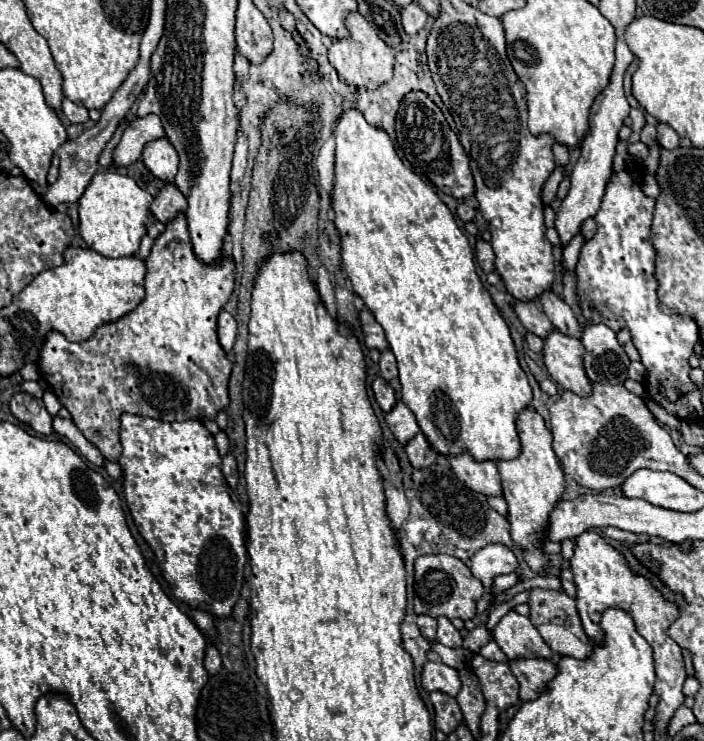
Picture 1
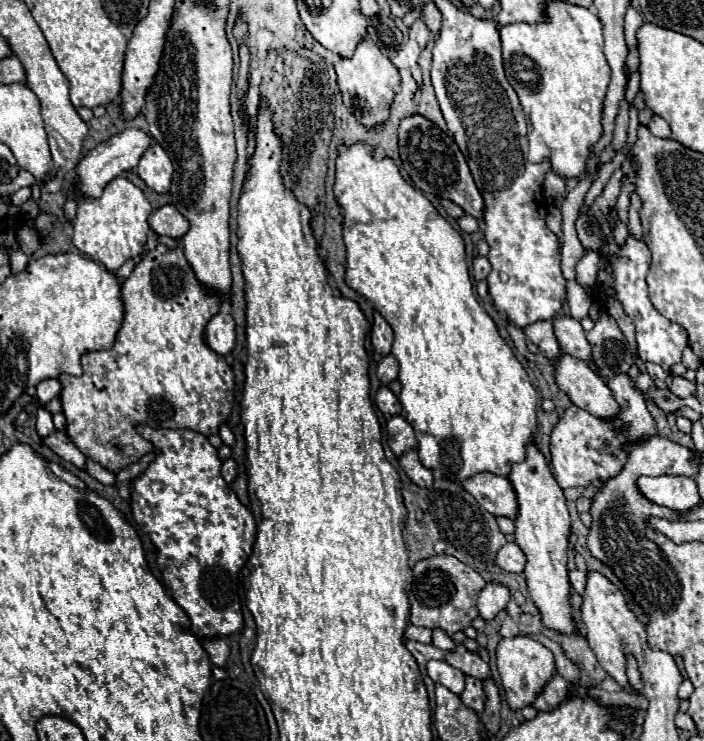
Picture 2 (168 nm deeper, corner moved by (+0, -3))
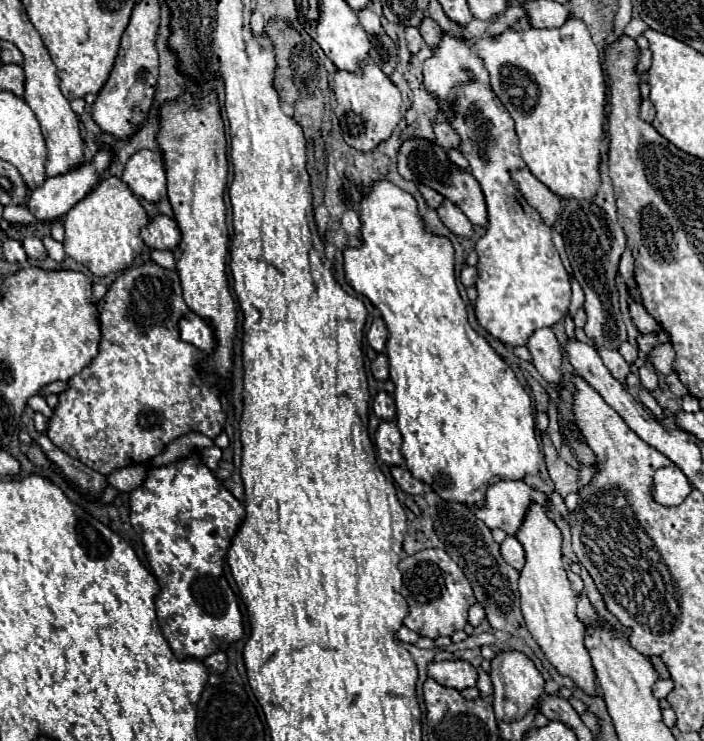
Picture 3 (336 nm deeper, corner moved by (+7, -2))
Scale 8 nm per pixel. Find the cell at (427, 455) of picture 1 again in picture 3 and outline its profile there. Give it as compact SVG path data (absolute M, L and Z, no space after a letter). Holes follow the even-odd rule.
M393 465L393 467L391 467L391 475L393 475L395 483L397 483L405 493L411 493L411 495L421 495L421 493L423 493L423 483L417 481L405 467Z

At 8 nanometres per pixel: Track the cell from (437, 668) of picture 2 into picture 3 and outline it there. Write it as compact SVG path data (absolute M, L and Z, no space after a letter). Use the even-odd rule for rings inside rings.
M431 661L427 665L427 675L431 679L435 679L437 683L445 685L445 687L453 687L457 691L467 689L467 687L475 687L477 681L477 673L473 669L471 663L467 661Z

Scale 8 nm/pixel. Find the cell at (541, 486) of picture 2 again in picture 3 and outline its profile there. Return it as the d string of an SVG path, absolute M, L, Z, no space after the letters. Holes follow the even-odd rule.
M531 503L521 529L517 531L517 541L525 549L525 567L519 577L519 593L521 593L521 611L527 623L527 629L543 649L545 657L551 665L561 673L571 677L585 693L595 695L595 673L591 665L591 657L583 645L585 625L575 615L577 593L571 589L567 573L561 561L561 529L551 521L549 509L541 503Z

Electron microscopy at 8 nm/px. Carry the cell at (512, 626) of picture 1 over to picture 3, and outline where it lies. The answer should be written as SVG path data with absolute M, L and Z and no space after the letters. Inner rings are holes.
M509 649L509 651L501 651L495 655L495 659L491 661L491 681L493 681L493 709L495 709L495 715L497 719L503 719L503 721L509 721L509 717L505 715L505 701L511 699L517 703L519 707L519 713L517 713L517 719L521 719L537 701L539 697L543 695L543 675L539 673L539 669L535 667L535 663L521 651L515 651L515 649Z

